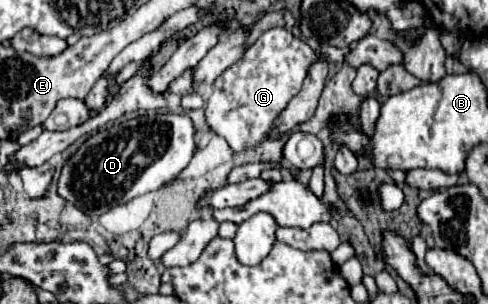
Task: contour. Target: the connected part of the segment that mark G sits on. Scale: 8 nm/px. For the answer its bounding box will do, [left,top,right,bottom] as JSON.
[206,27,316,151]

